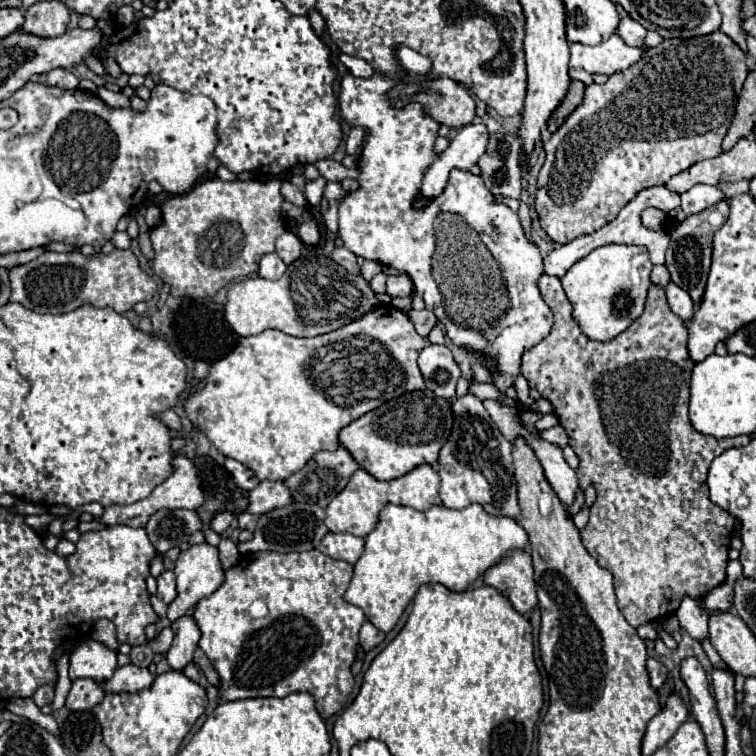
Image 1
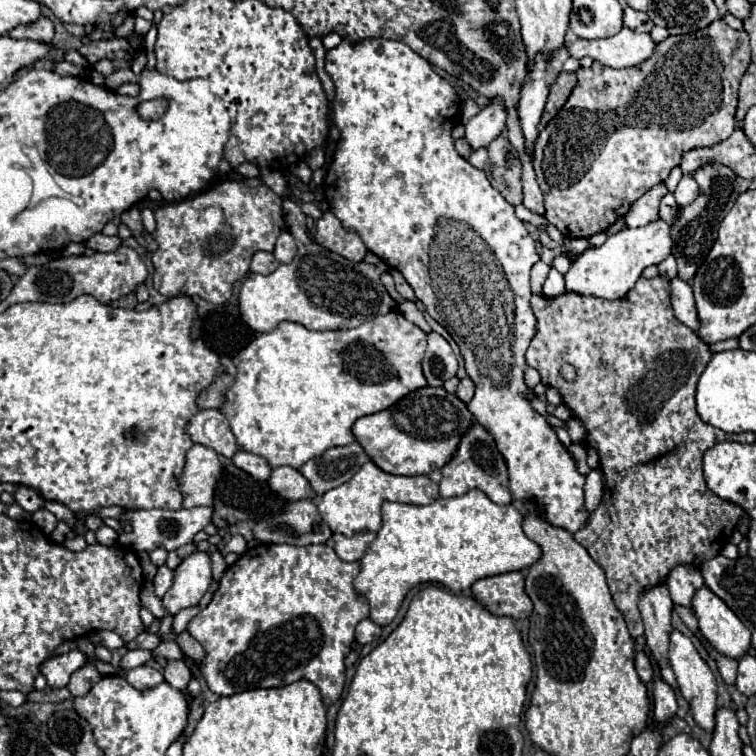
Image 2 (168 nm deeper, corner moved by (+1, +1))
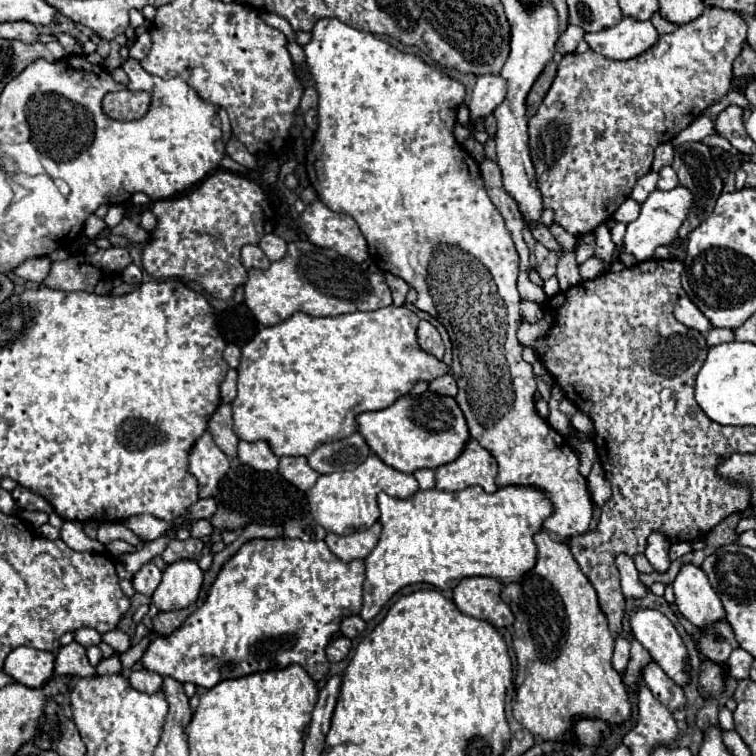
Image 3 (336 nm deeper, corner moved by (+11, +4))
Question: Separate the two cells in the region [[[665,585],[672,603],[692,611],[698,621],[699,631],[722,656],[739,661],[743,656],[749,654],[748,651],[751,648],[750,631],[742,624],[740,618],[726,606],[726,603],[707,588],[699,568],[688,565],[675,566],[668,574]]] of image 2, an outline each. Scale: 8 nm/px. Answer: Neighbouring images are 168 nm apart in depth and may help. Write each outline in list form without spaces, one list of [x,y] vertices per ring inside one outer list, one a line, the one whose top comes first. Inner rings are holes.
[[[679,565],[670,571],[665,585],[675,606],[686,607],[693,611],[692,600],[695,591],[701,590],[705,582],[699,568]]]
[[[706,585],[695,591],[692,609],[699,631],[722,656],[739,661],[749,654],[750,631]]]

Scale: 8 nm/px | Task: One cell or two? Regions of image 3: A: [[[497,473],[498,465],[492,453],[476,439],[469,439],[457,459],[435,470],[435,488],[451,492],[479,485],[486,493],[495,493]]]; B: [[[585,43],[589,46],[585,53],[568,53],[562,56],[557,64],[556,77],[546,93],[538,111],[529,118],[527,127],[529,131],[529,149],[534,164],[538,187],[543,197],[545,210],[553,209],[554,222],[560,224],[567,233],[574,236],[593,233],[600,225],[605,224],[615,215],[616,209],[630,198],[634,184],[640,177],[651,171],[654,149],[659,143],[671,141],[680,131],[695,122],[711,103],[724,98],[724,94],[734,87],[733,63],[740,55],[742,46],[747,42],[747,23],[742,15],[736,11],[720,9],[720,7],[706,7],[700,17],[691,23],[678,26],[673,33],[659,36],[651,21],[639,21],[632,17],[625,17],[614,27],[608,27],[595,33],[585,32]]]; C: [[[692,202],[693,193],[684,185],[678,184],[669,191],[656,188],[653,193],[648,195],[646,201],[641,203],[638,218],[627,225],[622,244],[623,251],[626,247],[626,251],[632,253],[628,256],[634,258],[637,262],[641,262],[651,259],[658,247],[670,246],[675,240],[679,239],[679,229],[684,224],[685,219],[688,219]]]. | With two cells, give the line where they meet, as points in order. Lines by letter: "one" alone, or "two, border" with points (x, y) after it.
A: one
B: two, border (659, 36), (657, 41), (644, 52), (623, 60), (609, 58), (589, 48)
C: one

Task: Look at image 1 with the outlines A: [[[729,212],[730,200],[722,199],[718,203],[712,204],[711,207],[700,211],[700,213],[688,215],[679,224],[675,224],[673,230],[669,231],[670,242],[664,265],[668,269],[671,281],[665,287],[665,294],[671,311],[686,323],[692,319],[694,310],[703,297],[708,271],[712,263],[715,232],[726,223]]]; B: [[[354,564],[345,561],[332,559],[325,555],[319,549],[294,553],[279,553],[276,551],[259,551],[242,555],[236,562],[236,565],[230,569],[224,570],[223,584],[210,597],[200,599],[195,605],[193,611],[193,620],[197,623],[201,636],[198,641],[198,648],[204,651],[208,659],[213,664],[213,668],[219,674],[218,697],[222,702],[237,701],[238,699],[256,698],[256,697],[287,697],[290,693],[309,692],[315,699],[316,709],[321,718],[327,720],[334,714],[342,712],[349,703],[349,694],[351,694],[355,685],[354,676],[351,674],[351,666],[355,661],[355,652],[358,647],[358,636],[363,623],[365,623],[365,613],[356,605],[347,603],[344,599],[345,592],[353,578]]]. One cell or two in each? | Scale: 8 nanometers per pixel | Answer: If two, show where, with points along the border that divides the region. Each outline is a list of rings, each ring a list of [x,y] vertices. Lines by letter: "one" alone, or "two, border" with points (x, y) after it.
A: two, border (671, 281), (678, 284), (693, 299), (696, 305)
B: one

